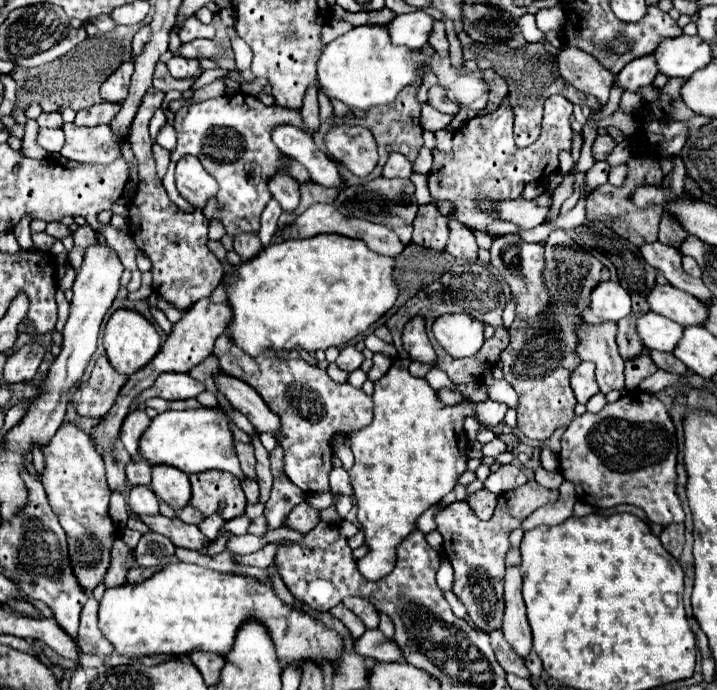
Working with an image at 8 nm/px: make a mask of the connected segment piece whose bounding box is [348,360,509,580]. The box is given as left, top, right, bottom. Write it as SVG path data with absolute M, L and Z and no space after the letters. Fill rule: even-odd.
M394 360L392 368L384 378L374 382L374 420L370 426L350 432L352 454L356 458L350 470L350 482L356 496L356 516L364 530L364 544L368 546L368 554L358 560L360 574L368 580L380 580L388 572L392 572L392 564L396 564L396 546L404 540L412 530L416 530L418 516L430 506L438 504L446 494L450 494L458 482L458 478L466 472L466 434L464 434L464 416L478 416L490 426L498 426L508 406L488 399L484 402L462 402L458 406L446 406L436 398L436 392L426 384L424 378L414 378L408 372L406 362Z

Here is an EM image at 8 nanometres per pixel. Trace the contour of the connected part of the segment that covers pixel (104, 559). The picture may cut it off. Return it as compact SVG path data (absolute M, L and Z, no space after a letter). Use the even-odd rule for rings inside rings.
M62 424L54 438L42 448L42 454L46 466L40 472L40 480L44 484L48 504L66 532L72 572L76 572L80 586L84 586L86 592L92 592L110 568L110 550L120 534L120 528L108 514L110 488L106 484L104 460L90 436L74 424Z

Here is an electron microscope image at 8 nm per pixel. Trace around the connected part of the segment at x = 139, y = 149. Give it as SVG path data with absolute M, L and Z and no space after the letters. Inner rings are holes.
M150 88L144 96L144 102L132 122L130 128L130 142L134 156L138 160L138 186L134 192L134 198L130 202L130 234L136 242L136 246L150 258L152 262L152 288L174 308L178 310L188 310L194 302L200 298L208 298L212 290L222 282L222 264L212 256L208 250L208 220L200 214L200 210L192 212L192 222L186 222L186 212L176 208L172 200L168 198L162 180L156 176L156 166L154 166L154 156L152 156L152 144L154 140L150 138L148 132L148 122L154 114L154 110L162 104L164 92Z

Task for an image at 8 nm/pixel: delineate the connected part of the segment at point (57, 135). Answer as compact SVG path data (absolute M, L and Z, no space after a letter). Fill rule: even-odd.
M40 128L38 144L42 148L46 148L48 152L58 154L60 148L64 146L64 132L62 132L62 128Z

